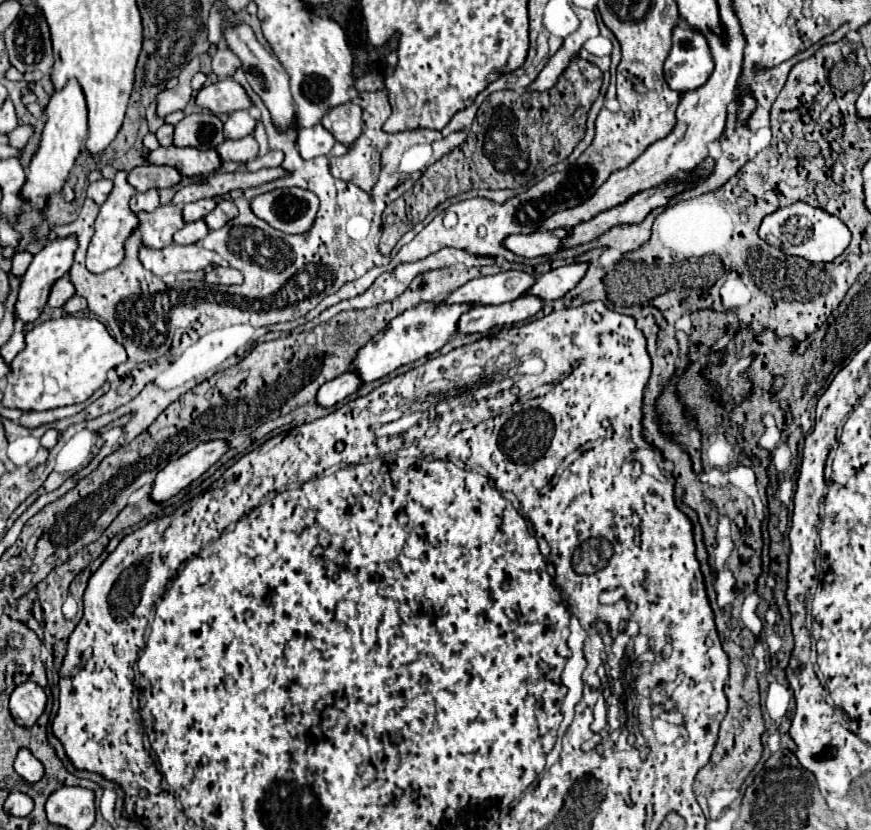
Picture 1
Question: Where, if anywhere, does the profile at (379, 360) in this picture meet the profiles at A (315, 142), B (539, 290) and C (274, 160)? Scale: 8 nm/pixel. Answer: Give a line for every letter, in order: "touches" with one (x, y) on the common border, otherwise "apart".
A: apart
B: apart
C: apart

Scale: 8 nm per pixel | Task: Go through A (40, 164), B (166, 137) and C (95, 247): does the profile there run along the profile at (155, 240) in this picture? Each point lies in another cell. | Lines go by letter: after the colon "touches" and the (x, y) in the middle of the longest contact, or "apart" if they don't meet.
A: apart
B: apart
C: touches (139, 221)

